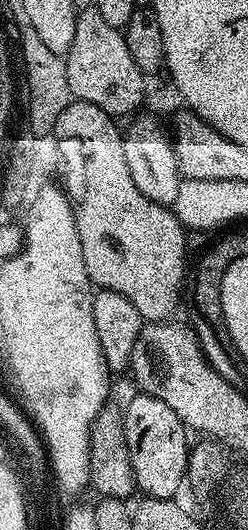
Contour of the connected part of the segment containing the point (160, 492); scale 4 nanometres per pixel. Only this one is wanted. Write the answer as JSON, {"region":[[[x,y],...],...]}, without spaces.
{"region":[[[135,393],[123,407],[125,437],[129,441],[129,457],[133,461],[135,486],[149,499],[175,499],[188,478],[187,461],[189,442],[187,427],[178,419],[177,413],[152,395]]]}

